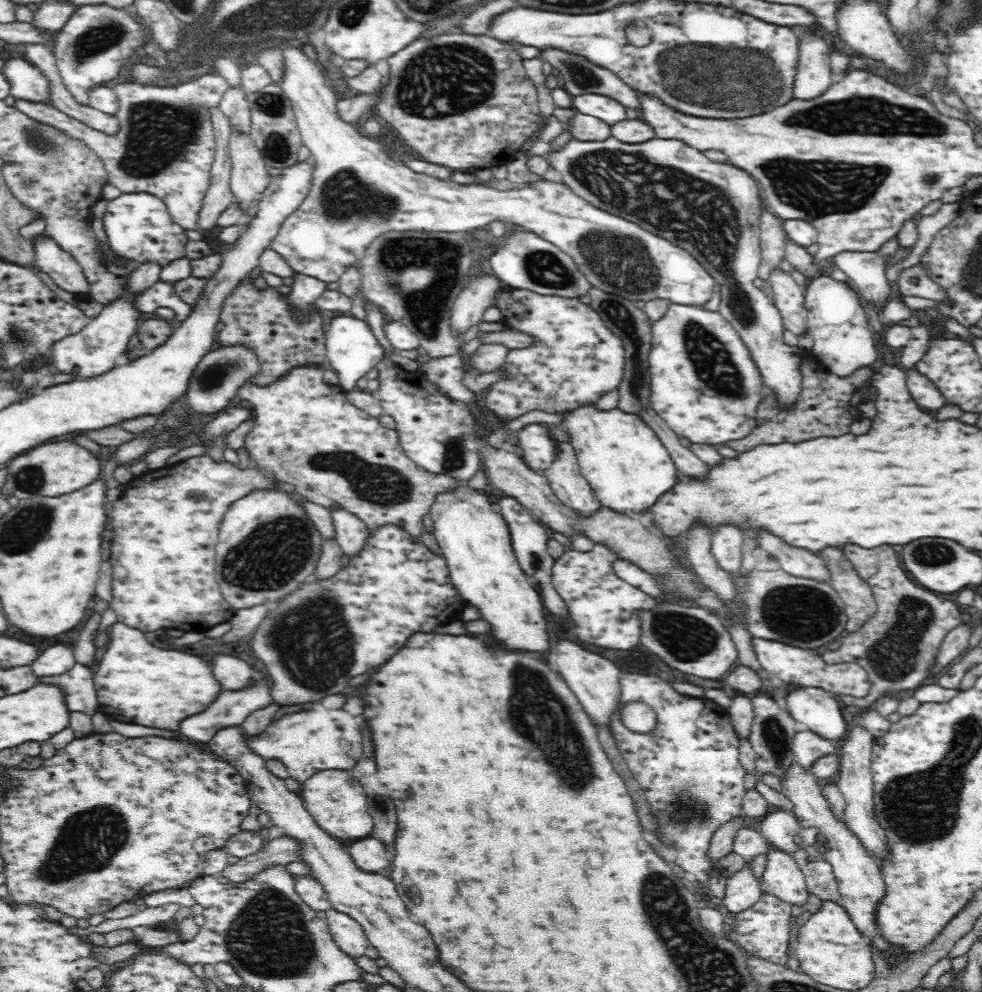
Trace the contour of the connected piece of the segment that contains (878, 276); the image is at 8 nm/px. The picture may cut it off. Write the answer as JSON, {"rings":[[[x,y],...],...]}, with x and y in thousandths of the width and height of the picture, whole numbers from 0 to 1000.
{"rings":[[[912,240],[901,245],[891,254],[857,253],[844,264],[850,266],[866,280],[868,290],[878,305],[886,313],[896,314],[908,296],[908,288],[902,281],[901,259],[907,259],[914,252]]]}

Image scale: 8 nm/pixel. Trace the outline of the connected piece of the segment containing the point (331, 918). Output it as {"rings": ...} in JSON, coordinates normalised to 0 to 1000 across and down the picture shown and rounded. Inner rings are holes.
{"rings":[[[337,915],[332,918],[331,926],[335,942],[351,961],[359,966],[371,963],[377,952],[363,927]]]}

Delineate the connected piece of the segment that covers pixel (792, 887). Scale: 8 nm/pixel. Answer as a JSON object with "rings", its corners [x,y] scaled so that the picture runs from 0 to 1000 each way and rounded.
{"rings":[[[784,854],[781,872],[773,883],[776,899],[787,901],[799,910],[821,913],[825,900],[818,879],[807,863]]]}

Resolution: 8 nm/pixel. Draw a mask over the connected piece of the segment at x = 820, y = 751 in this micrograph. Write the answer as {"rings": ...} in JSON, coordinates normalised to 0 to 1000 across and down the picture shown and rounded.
{"rings":[[[814,735],[809,740],[804,756],[807,756],[810,769],[824,776],[834,764],[852,760],[847,748],[835,744],[829,738],[818,735]]]}

